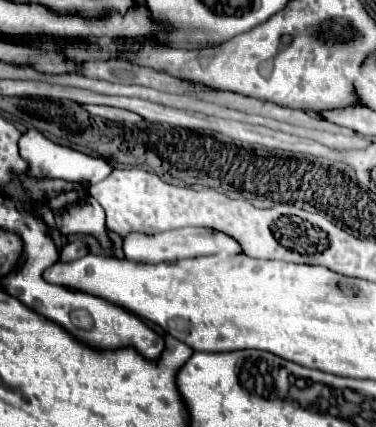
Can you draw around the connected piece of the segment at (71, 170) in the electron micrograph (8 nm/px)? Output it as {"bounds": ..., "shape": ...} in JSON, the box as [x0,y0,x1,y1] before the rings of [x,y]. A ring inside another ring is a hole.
{"bounds":[18,128,114,187],"shape":[[[34,128],[28,130],[20,138],[20,144],[18,146],[20,146],[22,158],[30,164],[30,174],[34,174],[34,176],[64,178],[64,180],[74,180],[74,182],[80,182],[84,187],[89,187],[98,184],[100,180],[104,180],[114,170],[114,166],[108,160],[96,158],[96,156],[88,156],[88,154],[78,152],[78,150],[72,150],[68,146],[60,146],[60,144],[48,140],[42,132],[38,132]]]}

